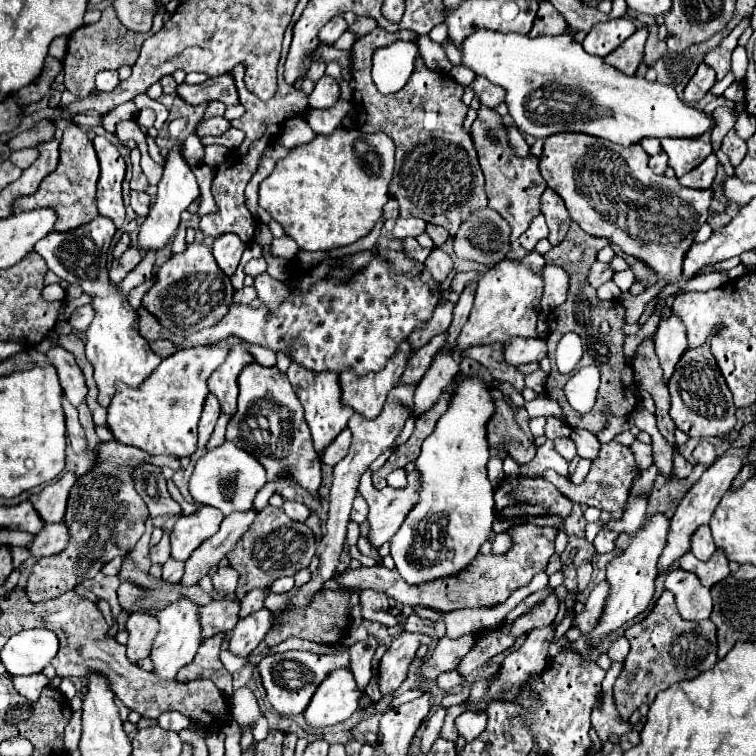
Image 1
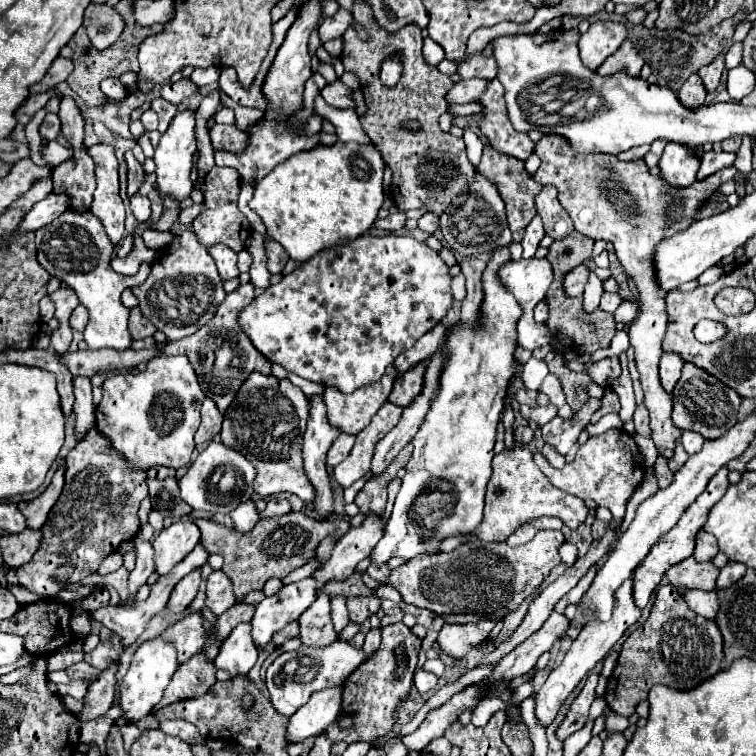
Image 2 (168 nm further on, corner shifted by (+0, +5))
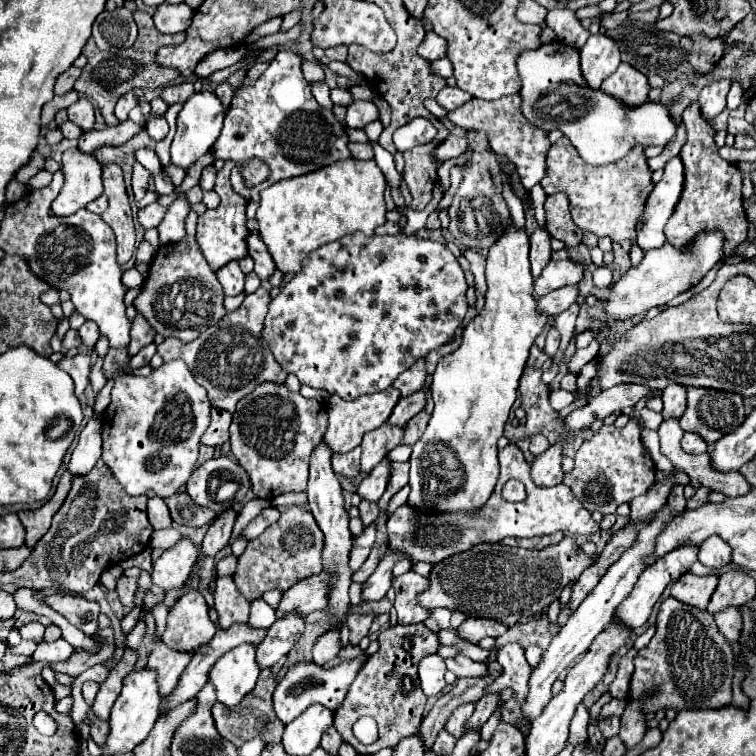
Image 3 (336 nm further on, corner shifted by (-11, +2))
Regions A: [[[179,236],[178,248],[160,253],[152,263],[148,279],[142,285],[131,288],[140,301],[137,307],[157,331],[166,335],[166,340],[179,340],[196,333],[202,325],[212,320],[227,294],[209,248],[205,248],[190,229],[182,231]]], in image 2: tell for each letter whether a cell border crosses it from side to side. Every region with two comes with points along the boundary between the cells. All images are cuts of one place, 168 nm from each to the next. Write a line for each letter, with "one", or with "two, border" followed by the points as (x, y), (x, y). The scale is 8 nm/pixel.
A: one

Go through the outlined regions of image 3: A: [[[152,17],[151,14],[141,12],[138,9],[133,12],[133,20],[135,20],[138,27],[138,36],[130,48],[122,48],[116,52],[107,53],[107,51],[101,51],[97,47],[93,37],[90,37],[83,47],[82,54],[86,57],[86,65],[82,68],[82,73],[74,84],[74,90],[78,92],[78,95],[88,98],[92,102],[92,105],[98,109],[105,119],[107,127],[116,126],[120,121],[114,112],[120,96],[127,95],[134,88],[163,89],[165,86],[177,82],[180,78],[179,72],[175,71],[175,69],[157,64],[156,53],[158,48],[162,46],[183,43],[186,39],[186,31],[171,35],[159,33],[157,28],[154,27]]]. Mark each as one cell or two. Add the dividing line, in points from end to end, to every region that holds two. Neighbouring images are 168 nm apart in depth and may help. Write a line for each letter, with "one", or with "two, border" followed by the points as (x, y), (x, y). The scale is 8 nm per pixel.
A: one

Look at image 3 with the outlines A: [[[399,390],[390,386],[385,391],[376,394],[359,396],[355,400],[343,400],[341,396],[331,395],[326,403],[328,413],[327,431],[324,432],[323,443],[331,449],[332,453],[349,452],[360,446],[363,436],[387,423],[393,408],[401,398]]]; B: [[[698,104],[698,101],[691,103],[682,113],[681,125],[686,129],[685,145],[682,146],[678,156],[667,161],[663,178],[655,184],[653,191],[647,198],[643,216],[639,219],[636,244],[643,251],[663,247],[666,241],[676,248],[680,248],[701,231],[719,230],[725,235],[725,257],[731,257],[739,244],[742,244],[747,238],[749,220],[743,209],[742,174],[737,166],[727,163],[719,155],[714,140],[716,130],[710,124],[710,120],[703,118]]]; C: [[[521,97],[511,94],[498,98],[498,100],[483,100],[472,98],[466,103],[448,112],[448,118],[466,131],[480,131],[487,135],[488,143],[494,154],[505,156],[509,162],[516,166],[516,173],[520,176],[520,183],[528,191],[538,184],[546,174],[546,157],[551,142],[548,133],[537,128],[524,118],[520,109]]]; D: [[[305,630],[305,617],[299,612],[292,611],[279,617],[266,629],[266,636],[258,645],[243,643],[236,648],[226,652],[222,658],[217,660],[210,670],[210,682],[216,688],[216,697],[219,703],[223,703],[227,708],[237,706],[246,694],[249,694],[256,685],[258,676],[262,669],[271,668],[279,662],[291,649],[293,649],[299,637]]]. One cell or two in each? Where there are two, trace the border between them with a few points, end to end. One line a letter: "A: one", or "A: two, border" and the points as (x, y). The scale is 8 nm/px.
A: one
B: two, border (679, 155), (683, 164), (683, 187), (674, 210), (664, 225), (663, 233), (666, 240)
C: one
D: two, border (256, 645), (255, 661), (261, 669)

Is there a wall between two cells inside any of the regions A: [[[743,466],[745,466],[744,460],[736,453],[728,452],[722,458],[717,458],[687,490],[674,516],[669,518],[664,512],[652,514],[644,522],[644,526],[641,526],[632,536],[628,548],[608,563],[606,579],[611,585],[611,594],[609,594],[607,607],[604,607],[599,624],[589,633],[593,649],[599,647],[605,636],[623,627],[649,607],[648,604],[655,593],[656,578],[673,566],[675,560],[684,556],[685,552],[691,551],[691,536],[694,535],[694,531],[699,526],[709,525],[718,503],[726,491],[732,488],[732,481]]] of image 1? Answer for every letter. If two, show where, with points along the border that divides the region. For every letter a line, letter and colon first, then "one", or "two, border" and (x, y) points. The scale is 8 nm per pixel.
A: two, border (671, 518), (667, 543), (659, 556), (659, 573)

